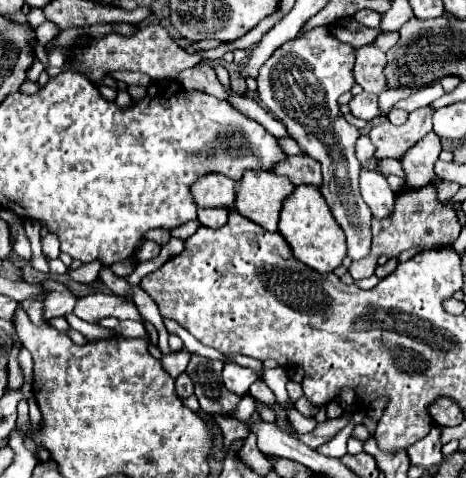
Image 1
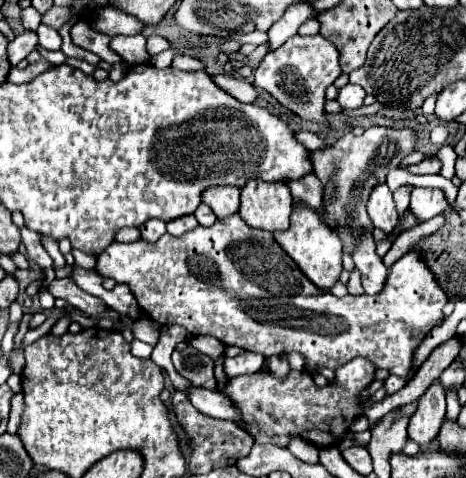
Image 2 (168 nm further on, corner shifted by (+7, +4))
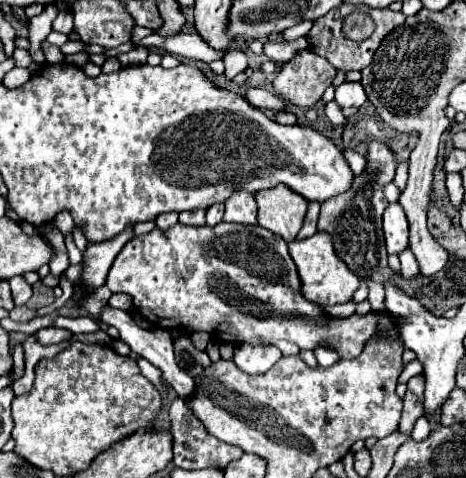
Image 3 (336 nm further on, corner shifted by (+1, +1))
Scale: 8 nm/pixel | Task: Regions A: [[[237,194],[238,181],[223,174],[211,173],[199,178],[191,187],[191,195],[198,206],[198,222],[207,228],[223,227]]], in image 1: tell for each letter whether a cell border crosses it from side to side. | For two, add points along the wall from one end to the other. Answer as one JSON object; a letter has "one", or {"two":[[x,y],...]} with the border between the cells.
{"A":{"two":[[198,208],[218,207],[229,209]]}}

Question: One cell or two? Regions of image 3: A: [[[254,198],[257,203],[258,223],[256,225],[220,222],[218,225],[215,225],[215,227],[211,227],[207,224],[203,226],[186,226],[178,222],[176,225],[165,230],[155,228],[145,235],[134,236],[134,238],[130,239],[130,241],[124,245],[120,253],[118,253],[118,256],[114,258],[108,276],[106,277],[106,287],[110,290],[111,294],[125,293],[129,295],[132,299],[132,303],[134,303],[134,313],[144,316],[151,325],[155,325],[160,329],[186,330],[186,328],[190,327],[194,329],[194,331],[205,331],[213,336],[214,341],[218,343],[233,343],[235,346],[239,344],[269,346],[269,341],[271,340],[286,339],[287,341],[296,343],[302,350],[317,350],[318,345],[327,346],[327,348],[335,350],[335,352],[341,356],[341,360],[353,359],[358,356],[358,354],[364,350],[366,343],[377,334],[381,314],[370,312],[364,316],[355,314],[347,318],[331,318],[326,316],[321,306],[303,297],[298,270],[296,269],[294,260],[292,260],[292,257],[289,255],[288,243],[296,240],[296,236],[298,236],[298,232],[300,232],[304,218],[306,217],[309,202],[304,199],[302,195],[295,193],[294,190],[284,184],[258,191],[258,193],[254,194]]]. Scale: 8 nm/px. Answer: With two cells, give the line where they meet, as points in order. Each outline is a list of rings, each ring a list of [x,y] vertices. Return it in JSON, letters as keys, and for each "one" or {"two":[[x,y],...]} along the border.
{"A":{"two":[[256,224],[279,235],[287,243]]}}

